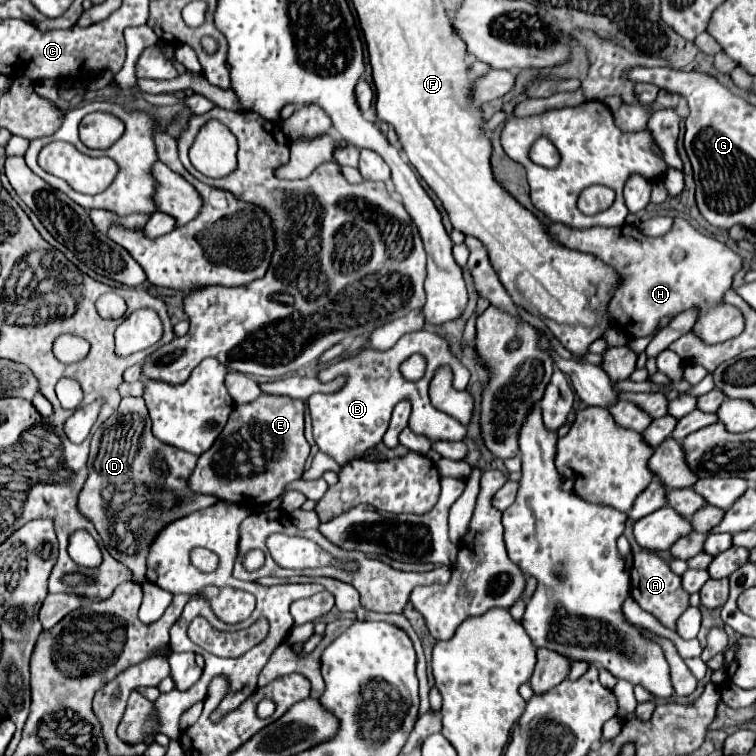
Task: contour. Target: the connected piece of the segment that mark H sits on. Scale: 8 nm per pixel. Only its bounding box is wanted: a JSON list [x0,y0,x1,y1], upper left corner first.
[549,217,743,343]

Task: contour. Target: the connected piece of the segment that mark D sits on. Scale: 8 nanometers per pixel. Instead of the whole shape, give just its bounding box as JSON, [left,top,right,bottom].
[79,397,219,583]

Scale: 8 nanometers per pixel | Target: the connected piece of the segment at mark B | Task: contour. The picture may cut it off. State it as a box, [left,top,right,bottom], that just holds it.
[309,331,469,465]

